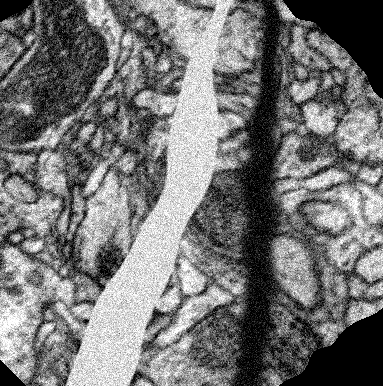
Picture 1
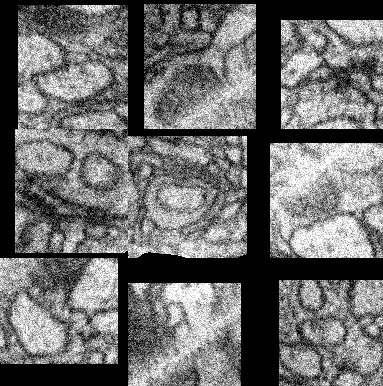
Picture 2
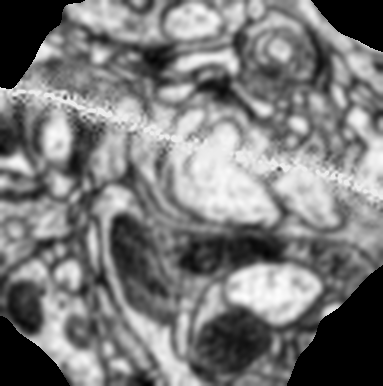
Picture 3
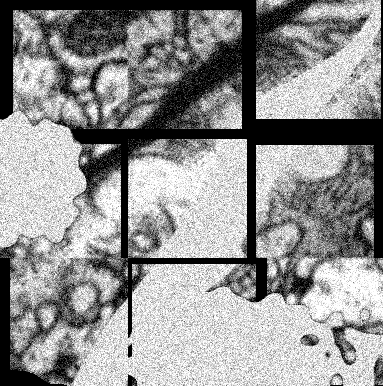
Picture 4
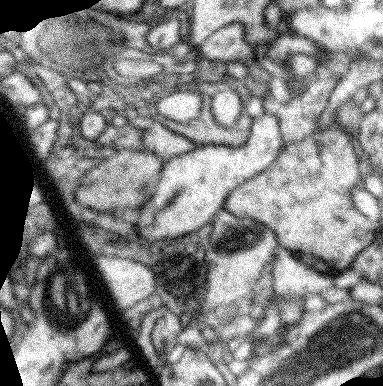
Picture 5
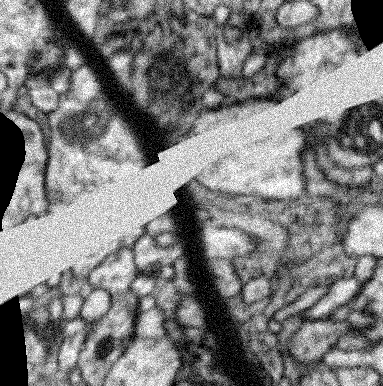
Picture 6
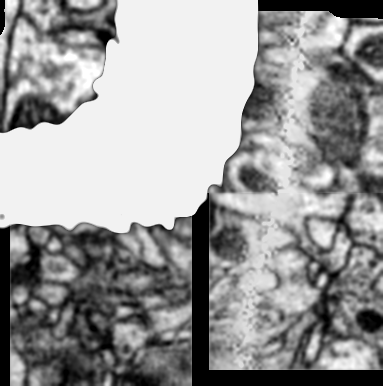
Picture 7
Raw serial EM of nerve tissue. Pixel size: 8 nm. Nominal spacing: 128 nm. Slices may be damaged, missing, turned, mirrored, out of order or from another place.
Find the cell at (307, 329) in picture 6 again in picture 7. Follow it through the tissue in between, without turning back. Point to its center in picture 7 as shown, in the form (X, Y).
(54, 295)

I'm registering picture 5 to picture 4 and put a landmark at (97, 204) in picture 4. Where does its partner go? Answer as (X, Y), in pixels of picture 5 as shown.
(225, 164)

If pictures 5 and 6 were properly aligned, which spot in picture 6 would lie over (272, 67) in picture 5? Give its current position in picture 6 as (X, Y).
(136, 294)

